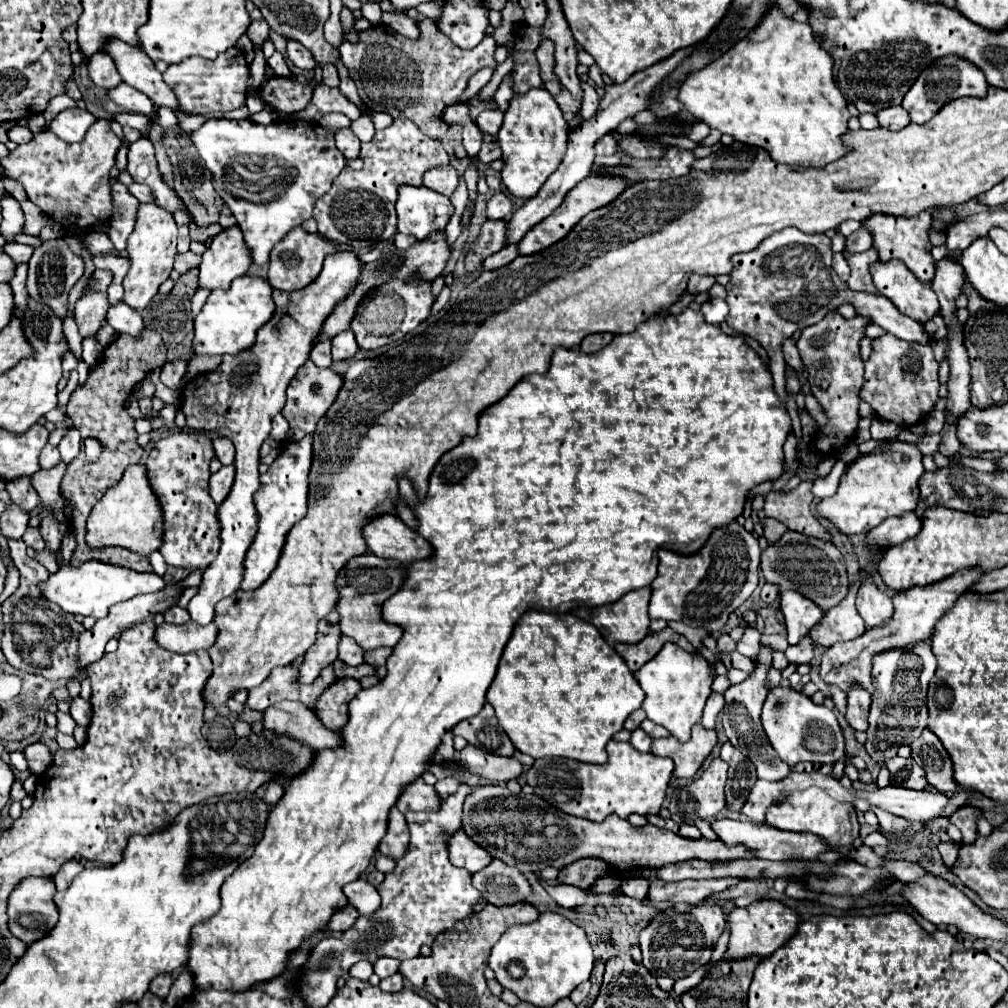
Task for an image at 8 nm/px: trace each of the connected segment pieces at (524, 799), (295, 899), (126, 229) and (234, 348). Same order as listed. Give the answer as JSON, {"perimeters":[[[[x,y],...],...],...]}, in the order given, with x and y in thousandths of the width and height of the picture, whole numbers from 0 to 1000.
{"perimeters":[[[[499,778],[473,780],[463,790],[459,800],[459,823],[489,851],[511,859],[519,867],[537,865],[543,859],[557,863],[576,851],[598,853],[616,865],[630,859],[656,861],[660,857],[682,853],[719,855],[731,851],[749,851],[747,843],[739,841],[739,837],[723,841],[721,837],[715,837],[715,833],[701,833],[697,829],[688,833],[648,817],[628,819],[624,813],[616,813],[614,810],[604,810],[596,817],[590,817],[572,810],[564,810],[549,800],[537,800],[535,790],[531,788],[507,788]]],[[[680,306],[672,313],[664,312],[644,315],[630,329],[610,333],[610,337],[596,349],[580,351],[576,347],[553,345],[541,371],[519,373],[501,395],[497,395],[493,401],[487,401],[475,411],[475,427],[471,433],[461,433],[457,440],[436,454],[426,472],[426,486],[422,494],[416,494],[410,480],[400,474],[396,478],[396,490],[412,508],[414,530],[426,536],[430,550],[422,556],[408,558],[404,563],[402,579],[380,599],[380,615],[400,625],[398,635],[384,655],[384,671],[376,679],[358,685],[346,696],[346,714],[336,726],[340,738],[334,742],[314,744],[311,750],[311,758],[283,778],[283,788],[277,798],[269,802],[261,833],[255,837],[247,859],[237,859],[219,879],[219,903],[207,915],[195,917],[191,921],[191,938],[186,958],[193,968],[193,978],[201,982],[241,982],[249,980],[253,974],[261,974],[279,966],[285,956],[285,944],[297,940],[303,931],[314,925],[314,921],[320,921],[326,911],[344,897],[338,881],[362,867],[368,851],[376,841],[376,835],[384,827],[386,802],[394,798],[398,782],[418,772],[420,766],[426,764],[438,740],[438,730],[443,724],[447,724],[457,714],[475,708],[481,698],[481,687],[493,667],[495,651],[519,607],[523,607],[525,603],[533,603],[545,609],[559,609],[572,601],[598,601],[614,595],[626,585],[644,581],[652,567],[652,546],[656,542],[672,542],[672,548],[676,550],[691,548],[709,522],[719,522],[737,508],[741,488],[747,482],[759,476],[771,476],[777,470],[777,440],[783,427],[783,411],[767,389],[765,369],[751,353],[751,349],[745,347],[737,335],[721,333],[713,323],[701,321],[695,310]]],[[[114,181],[110,185],[110,194],[114,200],[114,210],[110,214],[108,236],[112,240],[114,250],[122,250],[124,240],[126,240],[126,236],[134,224],[134,212],[136,212],[138,198],[134,198],[134,194],[128,192],[126,185],[120,181]]],[[[239,274],[231,278],[227,288],[211,288],[193,315],[193,333],[191,333],[191,351],[217,351],[217,353],[235,353],[235,349],[249,345],[255,327],[269,315],[271,298],[269,284],[265,278],[255,274]]]]}

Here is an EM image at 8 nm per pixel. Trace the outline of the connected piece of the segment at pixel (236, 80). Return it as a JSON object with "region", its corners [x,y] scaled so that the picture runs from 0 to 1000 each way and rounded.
{"region":[[[227,48],[215,60],[201,60],[197,56],[186,58],[182,63],[172,63],[162,71],[164,83],[174,91],[180,111],[186,113],[211,113],[227,111],[243,103],[243,79],[247,75],[247,63],[237,48]]]}

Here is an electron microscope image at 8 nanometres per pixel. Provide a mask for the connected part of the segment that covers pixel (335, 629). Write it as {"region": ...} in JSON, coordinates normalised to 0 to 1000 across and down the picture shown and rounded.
{"region":[[[326,607],[326,611],[322,611],[316,617],[314,635],[303,647],[301,659],[297,661],[295,679],[311,679],[311,675],[318,669],[318,665],[334,655],[334,637],[338,633],[334,615],[336,615],[334,607]]]}

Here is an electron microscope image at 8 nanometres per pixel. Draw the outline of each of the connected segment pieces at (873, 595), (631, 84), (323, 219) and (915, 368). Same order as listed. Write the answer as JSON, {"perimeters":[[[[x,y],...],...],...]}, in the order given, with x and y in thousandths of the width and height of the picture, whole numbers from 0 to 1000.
{"perimeters":[[[[858,562],[858,575],[856,581],[850,589],[850,607],[854,609],[858,621],[862,623],[870,623],[874,621],[878,615],[882,615],[882,611],[886,611],[886,599],[884,599],[884,591],[880,587],[874,587],[864,571],[864,563]]],[[[684,48],[672,50],[668,56],[636,69],[630,71],[624,79],[616,81],[616,83],[602,83],[600,85],[600,95],[594,103],[594,109],[590,111],[590,115],[582,121],[576,121],[576,125],[572,125],[572,129],[568,129],[564,133],[564,145],[563,151],[559,155],[557,165],[553,167],[553,171],[549,175],[545,175],[545,179],[541,181],[541,187],[537,187],[537,190],[533,190],[533,194],[529,194],[529,198],[523,198],[505,218],[505,230],[503,230],[503,240],[515,240],[523,228],[527,228],[531,222],[535,222],[539,216],[543,216],[561,196],[561,192],[578,177],[582,177],[588,169],[588,159],[590,159],[590,141],[594,137],[598,137],[600,133],[608,131],[618,119],[628,117],[632,111],[642,109],[644,107],[644,95],[648,93],[648,87],[652,87],[652,79],[656,79],[656,75],[662,75],[664,71],[668,71],[668,67],[672,67],[672,63],[676,63],[676,60],[680,60],[680,52],[684,52]]],[[[396,117],[392,119],[388,125],[384,125],[382,129],[376,129],[368,141],[358,145],[358,159],[360,159],[360,167],[358,169],[350,169],[346,165],[342,165],[338,169],[338,173],[334,175],[334,179],[330,181],[328,188],[314,200],[313,208],[311,208],[311,216],[314,218],[316,224],[316,232],[328,240],[338,240],[348,244],[350,248],[358,248],[364,244],[370,244],[378,238],[388,238],[390,232],[394,230],[394,222],[392,222],[392,198],[394,198],[394,187],[398,183],[410,183],[410,185],[418,185],[420,183],[420,171],[426,169],[428,165],[434,163],[443,163],[445,161],[445,153],[441,151],[439,143],[436,139],[430,139],[426,135],[422,135],[410,121]]],[[[876,331],[866,337],[866,349],[860,357],[858,379],[854,385],[854,395],[880,419],[888,419],[894,425],[904,425],[914,419],[926,407],[932,395],[932,361],[926,353],[924,341],[902,341],[890,337],[890,333]]]]}

